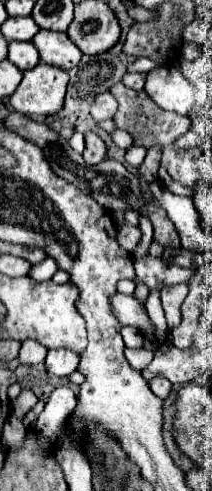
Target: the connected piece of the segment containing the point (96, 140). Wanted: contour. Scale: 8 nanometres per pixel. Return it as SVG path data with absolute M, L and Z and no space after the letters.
M86 133L86 151L84 151L84 159L90 165L102 163L108 155L108 149L104 145L104 141L96 135L96 133Z

